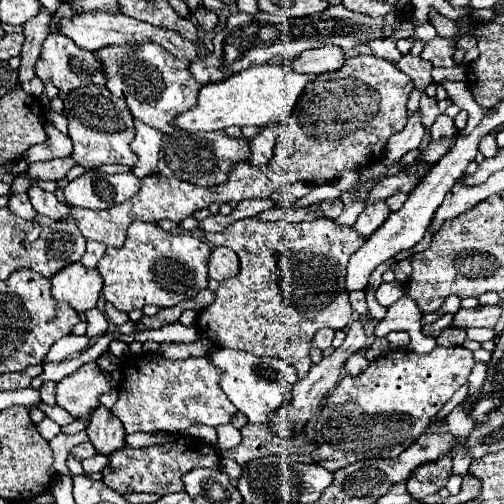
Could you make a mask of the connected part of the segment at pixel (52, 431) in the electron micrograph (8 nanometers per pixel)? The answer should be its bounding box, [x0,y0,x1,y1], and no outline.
[37,419,61,441]

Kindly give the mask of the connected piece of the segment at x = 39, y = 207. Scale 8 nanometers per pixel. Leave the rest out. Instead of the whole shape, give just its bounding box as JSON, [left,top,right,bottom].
[27,187,69,221]

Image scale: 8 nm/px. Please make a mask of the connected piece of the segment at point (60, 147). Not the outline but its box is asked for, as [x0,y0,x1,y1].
[25,125,73,163]

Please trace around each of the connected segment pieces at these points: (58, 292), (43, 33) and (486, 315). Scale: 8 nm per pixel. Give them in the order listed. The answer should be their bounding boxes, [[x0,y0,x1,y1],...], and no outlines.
[[51,261,103,311],[19,7,53,81],[451,307,501,329]]

